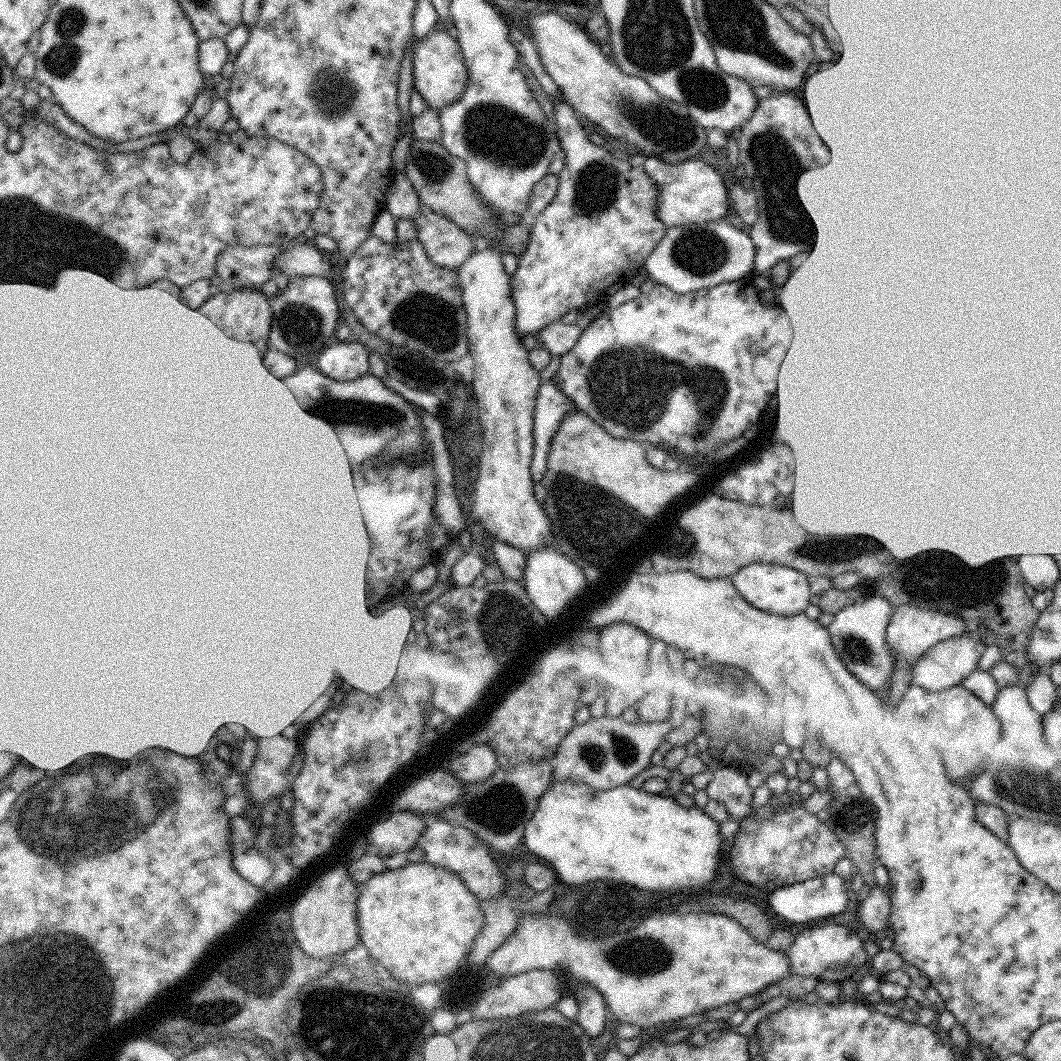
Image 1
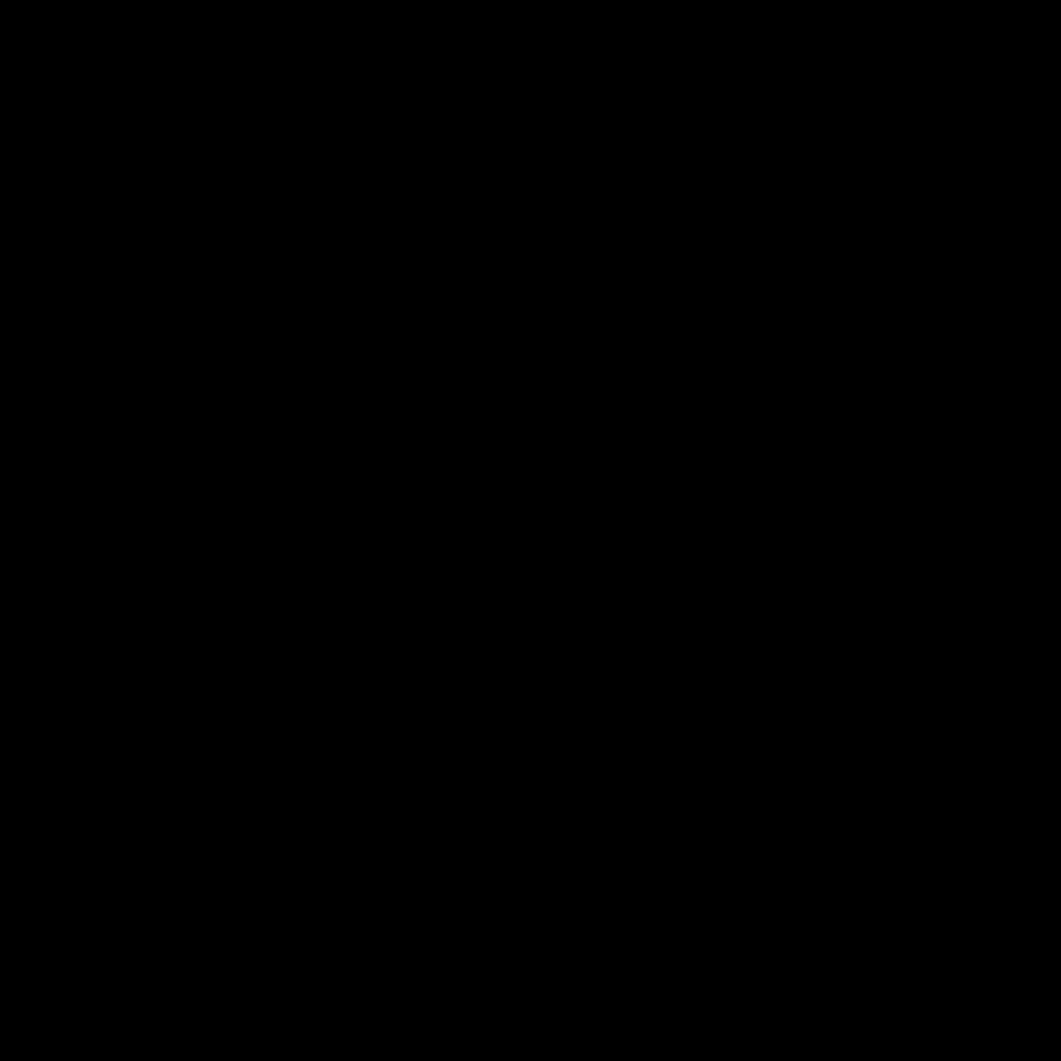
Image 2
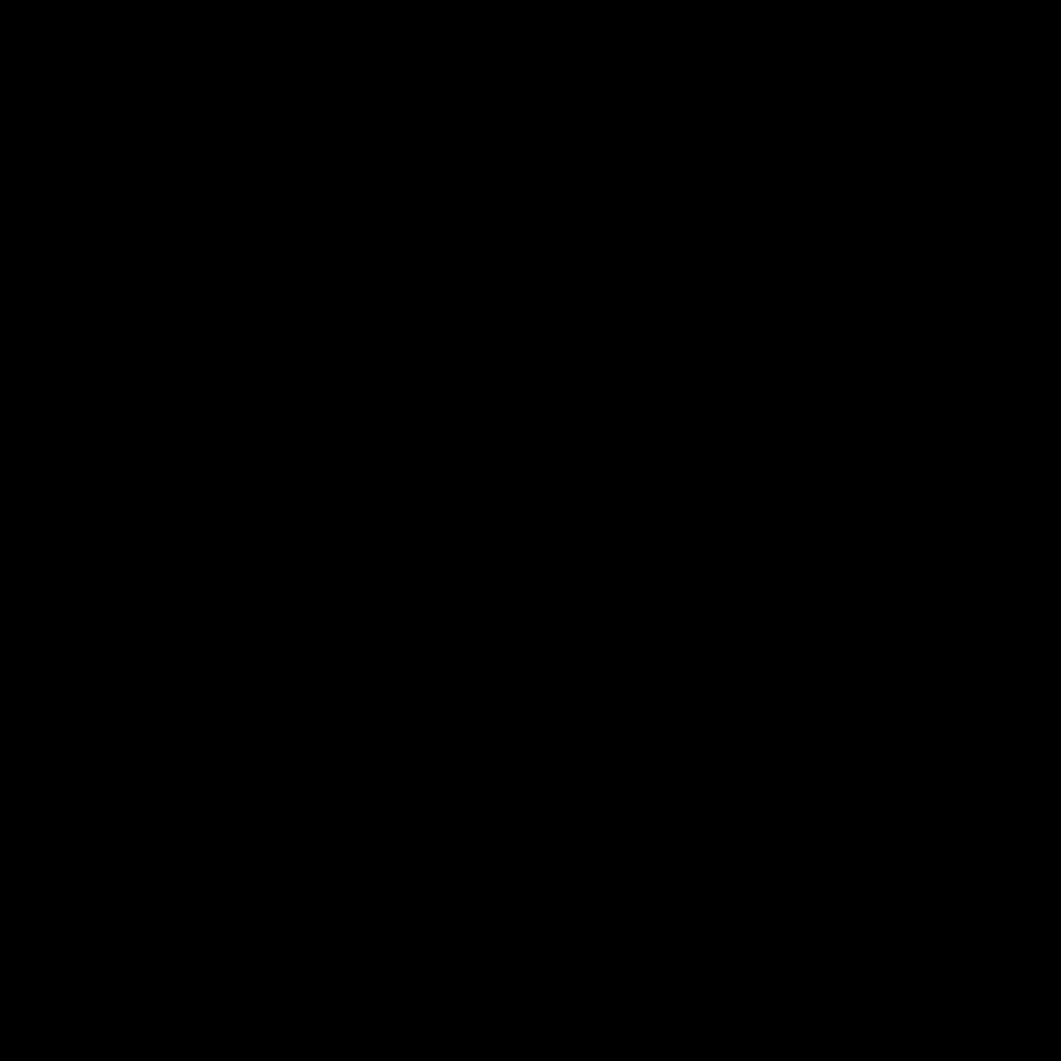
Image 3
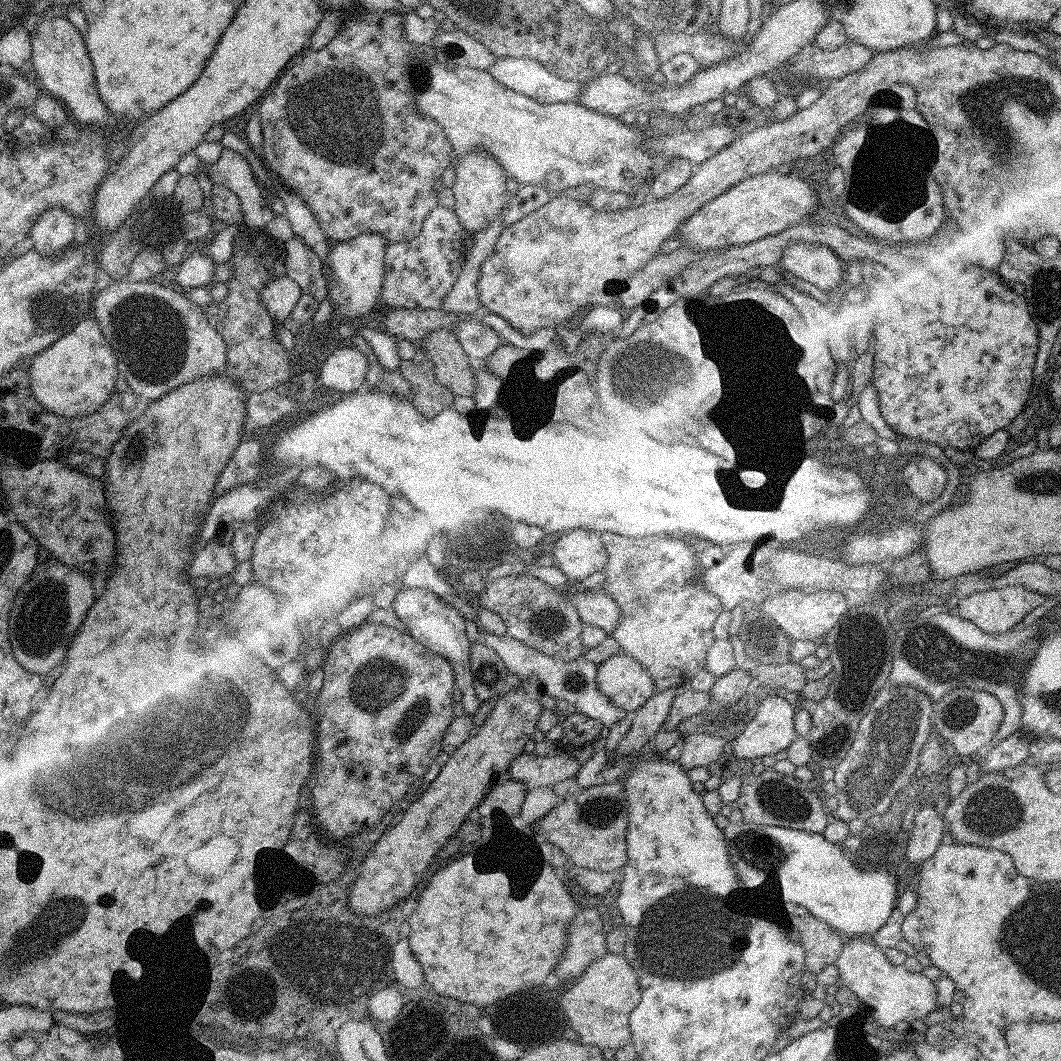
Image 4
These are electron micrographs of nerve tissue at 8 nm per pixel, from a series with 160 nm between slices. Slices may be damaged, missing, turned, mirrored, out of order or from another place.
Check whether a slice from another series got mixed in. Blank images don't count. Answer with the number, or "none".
none

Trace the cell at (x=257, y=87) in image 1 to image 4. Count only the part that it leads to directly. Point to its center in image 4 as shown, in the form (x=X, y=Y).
(x=343, y=130)

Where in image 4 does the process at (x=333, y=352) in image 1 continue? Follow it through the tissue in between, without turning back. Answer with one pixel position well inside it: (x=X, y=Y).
(x=346, y=371)

